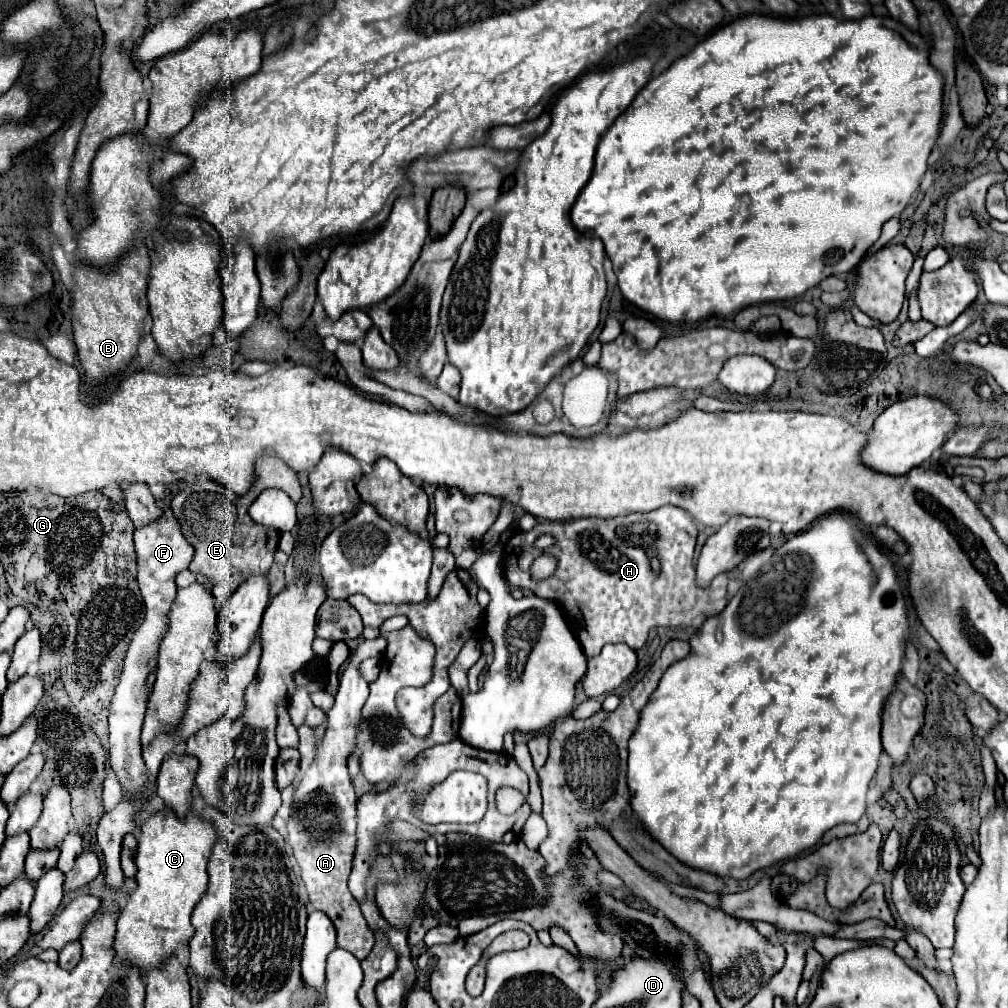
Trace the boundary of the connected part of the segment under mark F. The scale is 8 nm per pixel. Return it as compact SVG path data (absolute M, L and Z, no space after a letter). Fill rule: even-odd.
M167 510L157 522L135 530L135 550L137 550L137 582L145 602L145 620L135 632L129 650L125 654L125 664L121 672L121 680L115 688L115 696L109 708L109 766L113 768L123 796L141 794L145 788L145 762L141 756L141 724L147 708L147 664L157 656L161 636L165 636L165 628L169 624L169 608L175 600L177 586L175 576L185 570L193 558L193 548L189 548L187 540L181 534L179 522L173 518L173 512Z

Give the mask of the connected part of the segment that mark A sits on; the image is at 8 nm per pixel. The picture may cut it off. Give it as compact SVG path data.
M379 636L375 640L363 640L357 646L355 654L351 656L351 662L339 680L339 692L335 696L335 704L327 712L325 736L317 748L313 764L309 766L309 770L303 776L303 780L313 780L313 782L301 780L301 784L297 786L291 806L299 806L299 808L293 810L293 814L289 816L289 822L287 822L289 844L293 848L293 856L295 856L297 864L301 868L301 878L305 882L311 904L317 910L325 912L331 918L331 922L335 924L337 944L343 950L349 950L351 954L355 954L355 958L359 958L359 960L367 958L367 954L371 952L371 948L375 944L375 936L369 930L369 926L361 914L359 902L351 896L351 892L347 888L347 878L353 868L351 862L353 862L355 846L357 846L357 838L355 838L357 796L353 790L353 782L349 778L347 758L349 758L351 750L355 748L355 734L357 734L357 728L361 722L361 708L369 696L369 684L359 676L357 668L365 658L379 656L385 648L387 648L387 640L383 636Z

